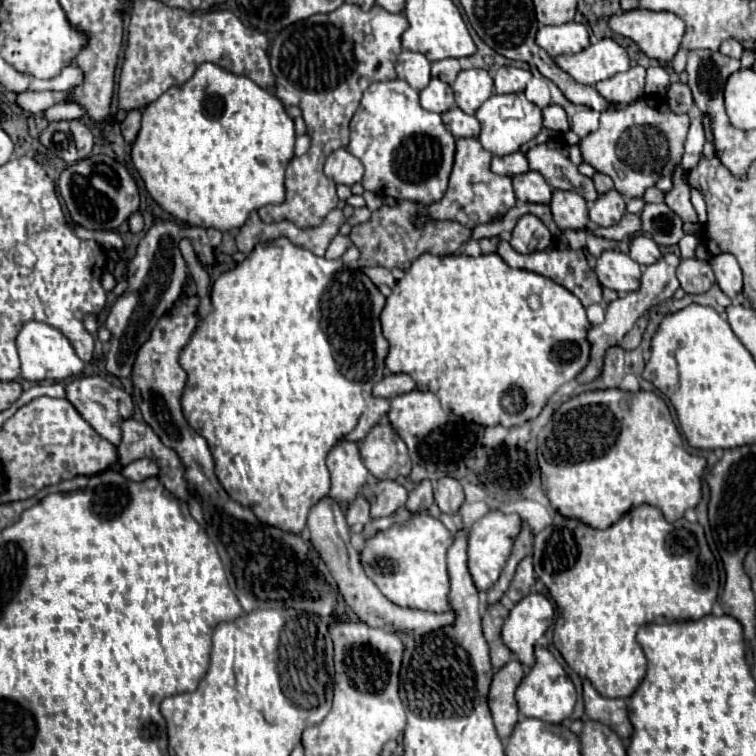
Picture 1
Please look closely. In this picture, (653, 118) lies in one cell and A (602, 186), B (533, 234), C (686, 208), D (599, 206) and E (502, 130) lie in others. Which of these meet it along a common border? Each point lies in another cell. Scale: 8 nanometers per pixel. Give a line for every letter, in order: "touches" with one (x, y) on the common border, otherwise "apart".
A: touches (607, 176)
B: apart
C: touches (674, 168)
D: touches (619, 193)
E: apart

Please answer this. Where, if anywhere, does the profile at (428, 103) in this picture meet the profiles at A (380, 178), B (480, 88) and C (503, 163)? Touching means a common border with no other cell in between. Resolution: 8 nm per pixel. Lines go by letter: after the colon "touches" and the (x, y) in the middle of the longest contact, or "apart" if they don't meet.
A: touches (424, 108)
B: touches (453, 94)
C: apart

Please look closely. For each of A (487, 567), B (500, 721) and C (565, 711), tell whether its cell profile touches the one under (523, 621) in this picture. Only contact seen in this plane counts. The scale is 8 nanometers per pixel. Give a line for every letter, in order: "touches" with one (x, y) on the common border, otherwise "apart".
A: apart
B: touches (519, 661)
C: touches (534, 655)

